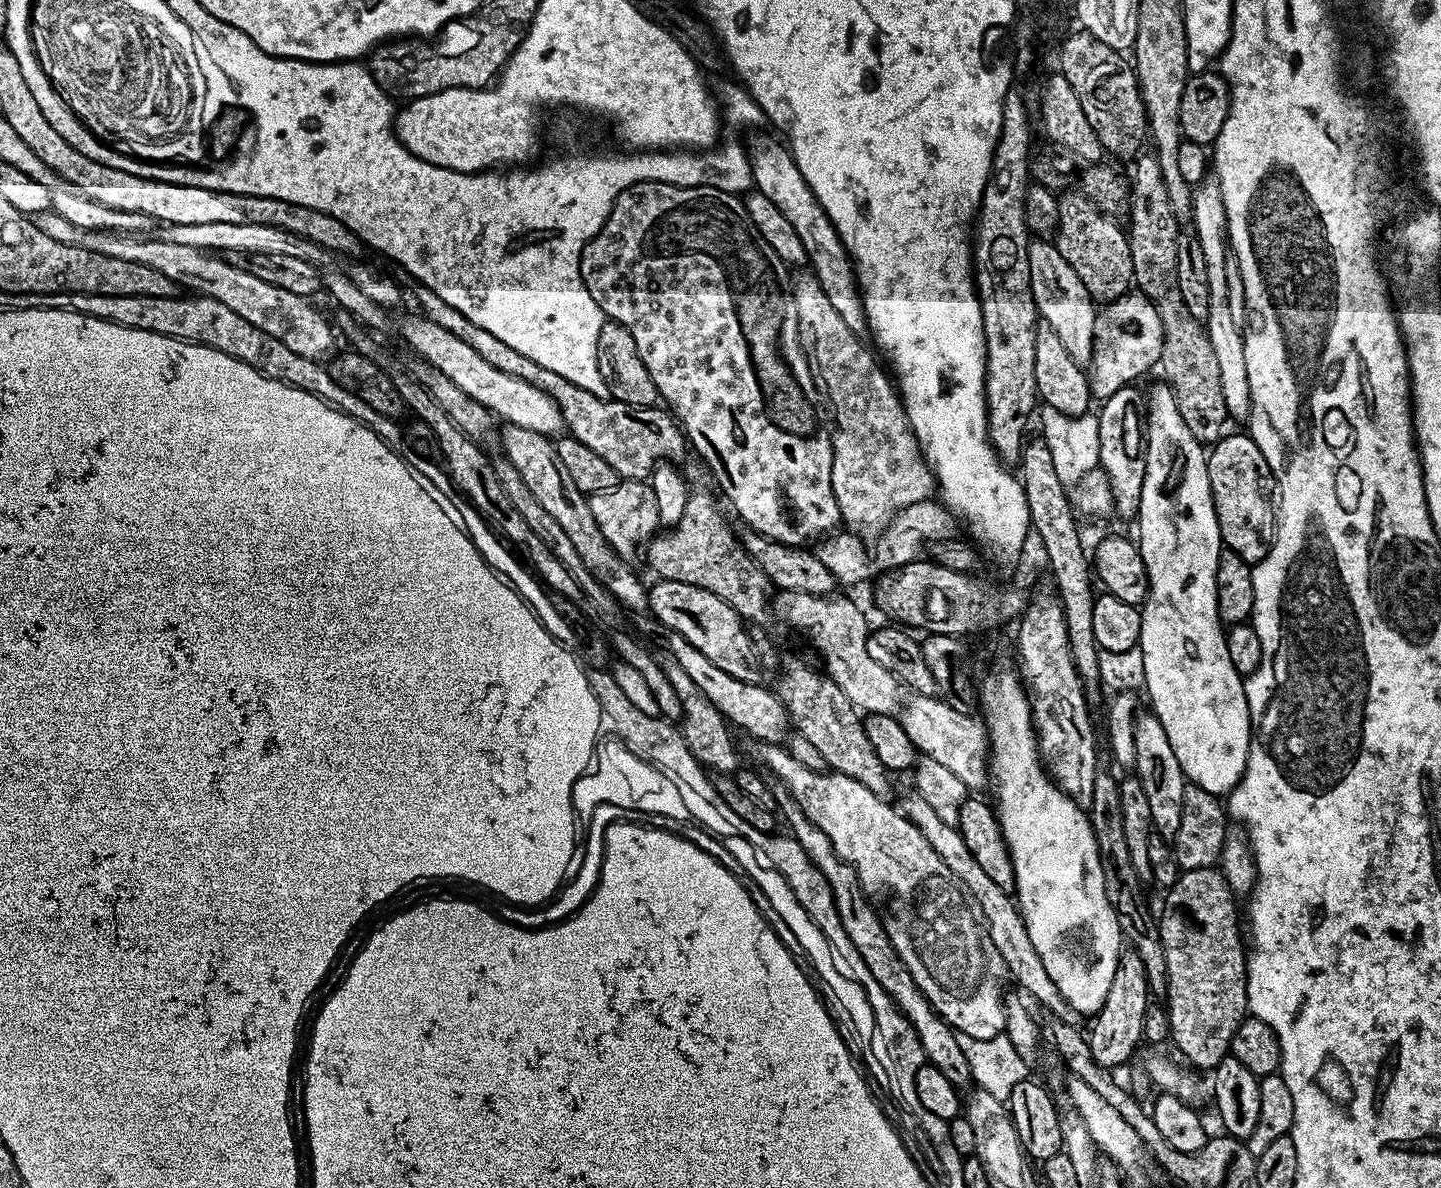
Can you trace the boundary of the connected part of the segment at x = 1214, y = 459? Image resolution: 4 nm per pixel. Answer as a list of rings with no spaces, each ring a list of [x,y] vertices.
[[[1221,435],[1220,439],[1211,445],[1210,451],[1207,453],[1212,501],[1218,518],[1223,547],[1229,552],[1238,554],[1247,564],[1255,566],[1261,560],[1265,560],[1269,550],[1272,549],[1272,541],[1276,538],[1277,505],[1274,503],[1272,471],[1262,454],[1262,450],[1258,450],[1258,446],[1252,441],[1251,435],[1228,435]]]

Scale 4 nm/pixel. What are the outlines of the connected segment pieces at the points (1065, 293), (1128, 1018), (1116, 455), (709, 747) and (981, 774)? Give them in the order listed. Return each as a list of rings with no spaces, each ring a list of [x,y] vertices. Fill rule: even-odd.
[[[1036,238],[1028,245],[1030,258],[1030,286],[1040,320],[1050,322],[1058,330],[1058,338],[1066,345],[1070,358],[1082,366],[1092,363],[1092,331],[1096,321],[1097,305],[1083,285],[1082,278],[1074,272],[1065,258],[1048,238]]]
[[[1131,950],[1125,951],[1117,959],[1114,978],[1110,981],[1110,990],[1104,993],[1106,1002],[1102,1002],[1100,1011],[1095,1013],[1094,1020],[1096,1025],[1093,1026],[1092,1032],[1087,1033],[1090,1054],[1094,1056],[1094,1062],[1098,1066],[1109,1070],[1116,1070],[1119,1064],[1124,1064],[1136,1052],[1136,1047],[1140,1044],[1140,1039],[1144,1036],[1144,1027],[1148,1024],[1148,1000],[1150,993],[1148,990],[1148,979],[1142,958]]]
[[[1129,386],[1127,388],[1119,388],[1111,398],[1103,401],[1099,405],[1100,410],[1098,410],[1098,454],[1100,455],[1099,467],[1106,474],[1106,478],[1110,482],[1110,490],[1112,491],[1112,506],[1115,515],[1121,516],[1124,520],[1135,521],[1140,515],[1140,499],[1142,498],[1142,482],[1144,481],[1144,475],[1146,474],[1146,458],[1144,457],[1144,445],[1146,443],[1146,396],[1143,391],[1139,392],[1139,387]]]
[[[664,654],[659,657],[662,670],[666,670],[666,678],[670,678],[670,686],[674,686],[674,691],[678,693],[678,702],[682,702],[682,731],[686,746],[689,747],[690,754],[705,769],[716,774],[732,774],[738,767],[736,761],[736,744],[732,741],[733,729],[730,727],[723,714],[694,686],[694,681],[686,675],[686,670],[678,666],[678,662],[670,655]]]
[[[913,695],[912,701],[903,705],[898,719],[910,742],[914,742],[917,753],[934,758],[939,765],[960,778],[969,790],[976,790],[990,780],[990,768],[986,763],[986,749],[989,747],[988,732],[975,715],[964,716],[947,699],[935,696]]]

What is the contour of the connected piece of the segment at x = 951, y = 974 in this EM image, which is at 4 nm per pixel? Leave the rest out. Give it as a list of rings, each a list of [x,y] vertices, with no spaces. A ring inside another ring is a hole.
[[[780,744],[759,745],[756,756],[772,771],[771,775],[788,787],[794,794],[794,802],[802,806],[802,814],[830,838],[830,846],[856,872],[860,889],[873,902],[888,901],[882,907],[884,929],[902,962],[906,962],[906,970],[914,978],[914,982],[926,994],[932,1003],[932,1009],[948,1023],[957,1033],[968,1034],[971,1038],[993,1039],[1005,1031],[1004,1023],[1008,1017],[1006,1011],[1006,991],[1004,983],[1009,983],[1008,967],[1002,962],[1002,954],[998,954],[998,946],[990,938],[990,930],[986,918],[982,914],[982,906],[978,906],[978,898],[970,894],[970,890],[934,854],[934,846],[926,842],[922,830],[914,826],[903,811],[891,808],[889,801],[872,793],[860,781],[847,777],[836,771],[815,772],[802,766],[790,756]]]

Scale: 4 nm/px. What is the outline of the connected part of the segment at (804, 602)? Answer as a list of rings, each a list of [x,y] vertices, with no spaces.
[[[794,590],[779,591],[773,599],[773,609],[794,628],[808,635],[808,640],[824,659],[823,671],[838,684],[853,706],[861,713],[899,713],[902,708],[902,685],[890,675],[866,650],[870,623],[864,612],[852,600],[832,600],[831,595],[815,596]]]

